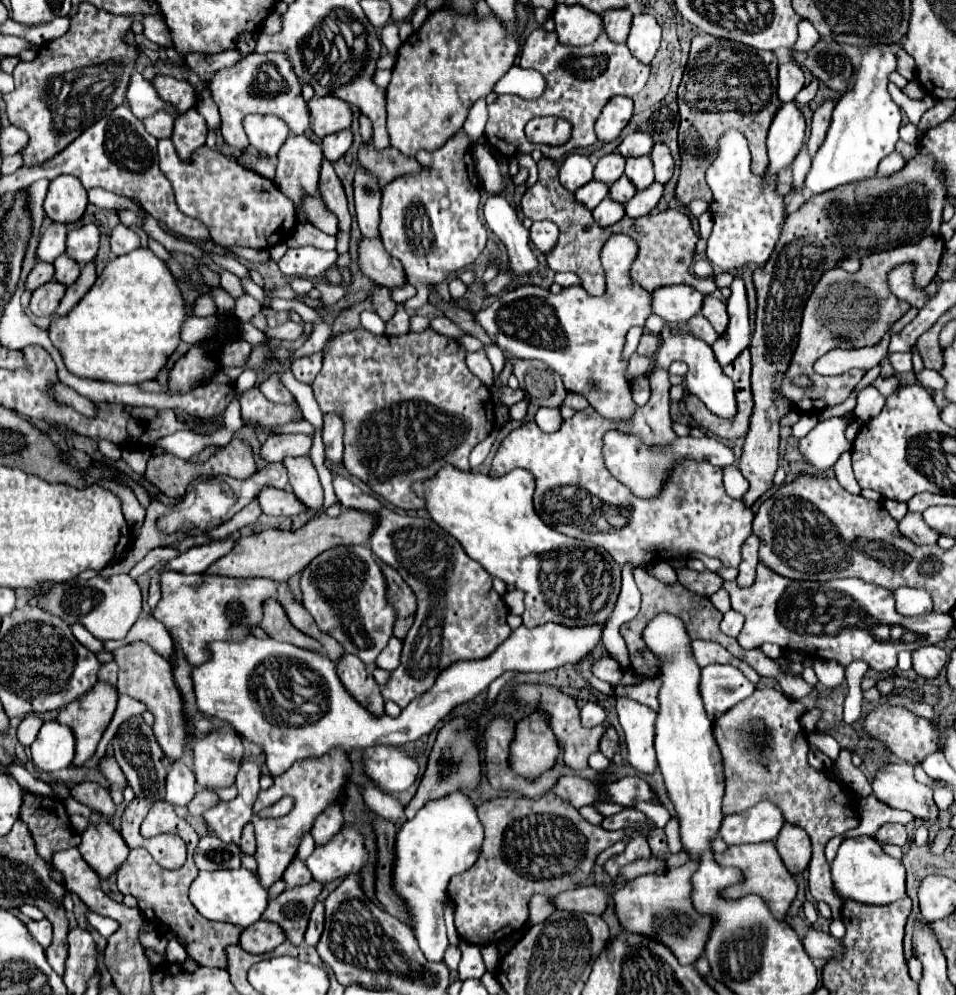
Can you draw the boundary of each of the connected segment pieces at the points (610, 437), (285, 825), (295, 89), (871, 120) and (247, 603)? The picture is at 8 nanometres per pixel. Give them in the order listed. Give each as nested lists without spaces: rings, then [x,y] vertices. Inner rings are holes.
[[[608,431],[604,435],[604,461],[608,471],[622,483],[626,485],[636,497],[640,499],[654,499],[662,493],[664,483],[670,477],[670,469],[674,469],[678,465],[678,461],[684,459],[694,459],[694,461],[710,461],[712,465],[718,467],[728,467],[728,465],[738,465],[734,453],[730,447],[722,445],[718,439],[714,437],[702,437],[702,439],[694,439],[694,437],[678,437],[668,445],[656,445],[650,447],[646,445],[640,437],[630,435],[630,433],[622,433],[622,431]]]
[[[334,749],[334,753],[328,753],[326,757],[320,757],[314,761],[296,761],[286,773],[282,773],[280,777],[274,777],[274,785],[268,791],[258,793],[258,799],[252,809],[254,811],[252,825],[256,829],[256,843],[258,843],[256,855],[254,855],[258,861],[258,879],[264,889],[272,887],[282,877],[282,873],[294,859],[302,837],[312,829],[314,817],[318,817],[318,813],[322,813],[332,801],[338,801],[340,789],[348,781],[348,775],[350,775],[348,757],[340,749]],[[284,795],[292,795],[296,799],[294,809],[286,817],[280,817],[280,819],[260,819],[258,817],[260,809],[270,807]]]
[[[250,53],[246,59],[236,63],[230,69],[222,69],[210,81],[212,97],[220,109],[222,117],[222,135],[224,141],[240,151],[248,147],[248,137],[244,133],[242,121],[248,113],[260,115],[278,115],[282,117],[294,135],[302,135],[310,127],[310,111],[300,93],[298,77],[292,69],[290,59],[284,53]]]
[[[872,45],[870,49],[860,49],[860,53],[862,63],[860,71],[856,73],[856,87],[848,91],[834,107],[828,135],[812,157],[812,167],[804,181],[804,185],[814,195],[876,177],[878,163],[894,151],[898,141],[902,115],[900,107],[890,99],[886,89],[888,75],[896,69],[896,49],[886,49],[886,45]]]
[[[162,573],[162,599],[154,609],[154,617],[166,625],[174,641],[180,643],[190,665],[200,665],[210,657],[206,645],[210,641],[240,641],[250,635],[250,627],[262,619],[262,601],[276,595],[276,581],[270,579],[232,579],[232,577],[208,577],[208,575],[182,575],[182,573]]]

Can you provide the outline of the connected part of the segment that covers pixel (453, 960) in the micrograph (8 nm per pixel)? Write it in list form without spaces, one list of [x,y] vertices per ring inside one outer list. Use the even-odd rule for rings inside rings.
[[[448,947],[446,953],[444,953],[444,963],[448,965],[448,969],[458,969],[458,963],[460,963],[460,949],[458,947]]]

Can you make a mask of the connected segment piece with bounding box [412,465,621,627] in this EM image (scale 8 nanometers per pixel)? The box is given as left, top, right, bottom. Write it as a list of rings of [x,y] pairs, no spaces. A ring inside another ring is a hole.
[[[444,465],[432,479],[416,481],[412,485],[412,491],[426,501],[426,511],[430,513],[432,521],[460,541],[468,557],[478,561],[492,577],[498,577],[504,583],[514,583],[516,589],[522,589],[526,593],[526,611],[522,615],[526,627],[536,627],[544,621],[588,625],[592,621],[604,621],[610,617],[621,583],[612,583],[613,593],[610,595],[614,597],[608,597],[606,605],[596,615],[568,619],[550,609],[542,593],[541,581],[538,581],[540,551],[572,547],[572,539],[550,529],[534,513],[534,477],[530,471],[516,469],[502,477],[490,477],[474,471],[460,471],[454,465]]]

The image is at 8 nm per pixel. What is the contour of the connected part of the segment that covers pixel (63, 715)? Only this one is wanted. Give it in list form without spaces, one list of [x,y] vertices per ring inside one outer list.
[[[98,681],[86,695],[82,695],[80,699],[76,699],[76,701],[72,701],[66,707],[60,709],[58,721],[64,723],[64,725],[70,725],[74,729],[74,735],[76,735],[76,759],[74,759],[76,765],[82,765],[84,761],[88,761],[94,755],[96,745],[98,745],[104,729],[108,727],[112,715],[114,715],[116,701],[118,701],[116,687],[110,685],[110,683]]]

